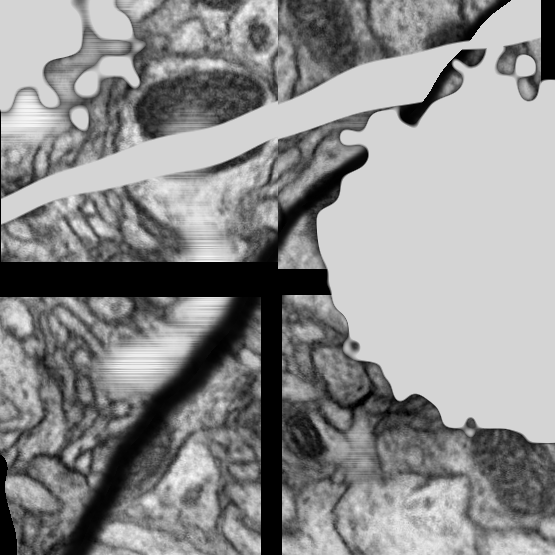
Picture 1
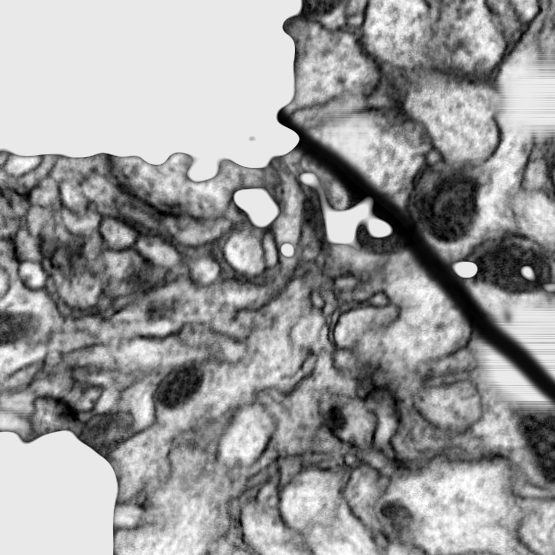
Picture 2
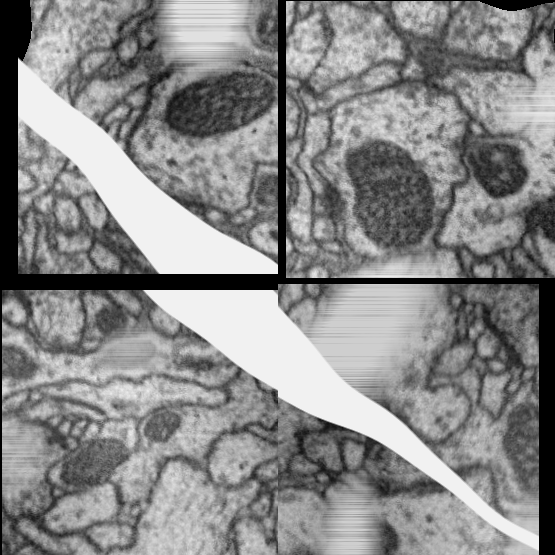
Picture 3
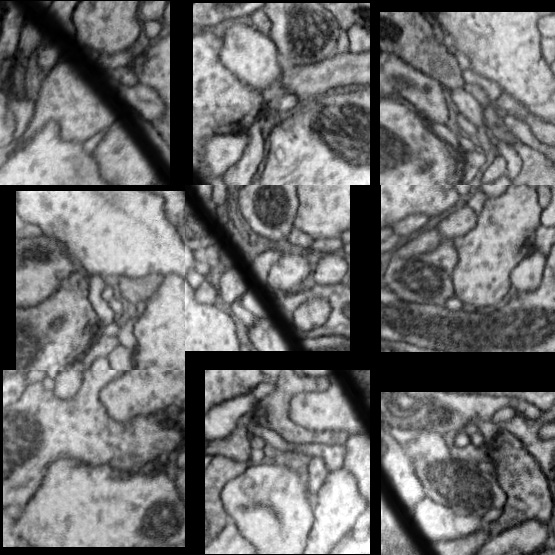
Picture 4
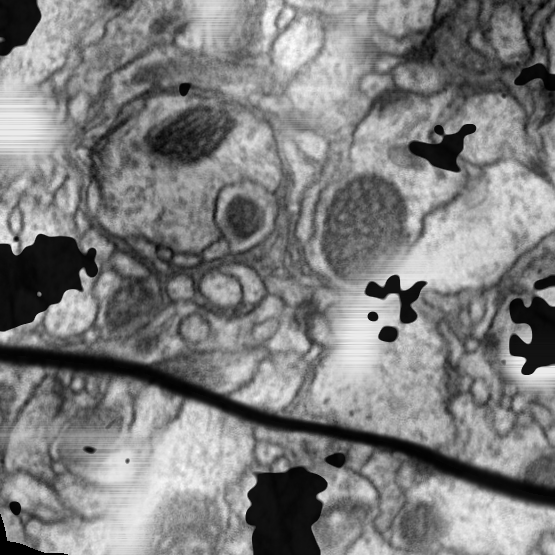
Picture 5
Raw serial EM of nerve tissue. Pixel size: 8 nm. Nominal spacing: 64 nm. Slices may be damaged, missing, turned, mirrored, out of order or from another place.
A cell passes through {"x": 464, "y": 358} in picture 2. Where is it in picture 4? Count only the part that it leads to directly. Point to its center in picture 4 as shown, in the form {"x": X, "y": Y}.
{"x": 120, "y": 360}

